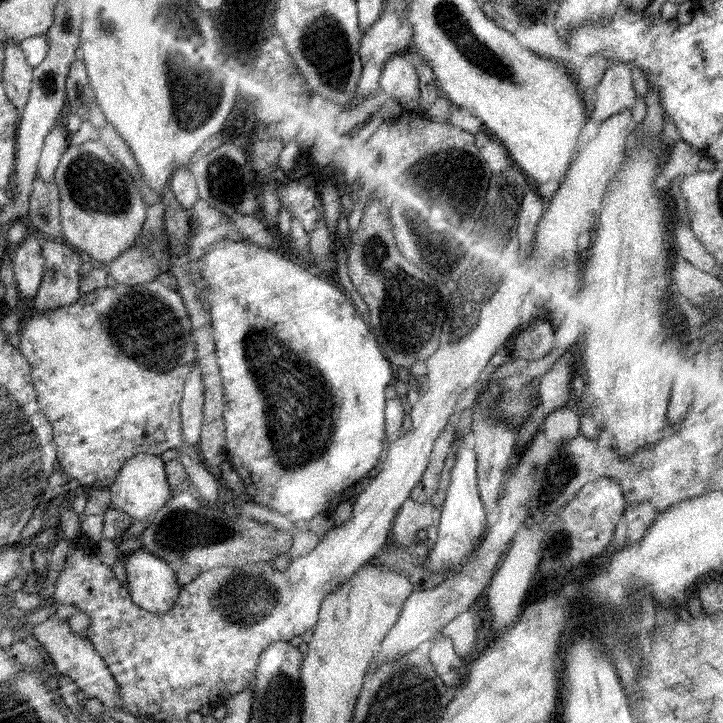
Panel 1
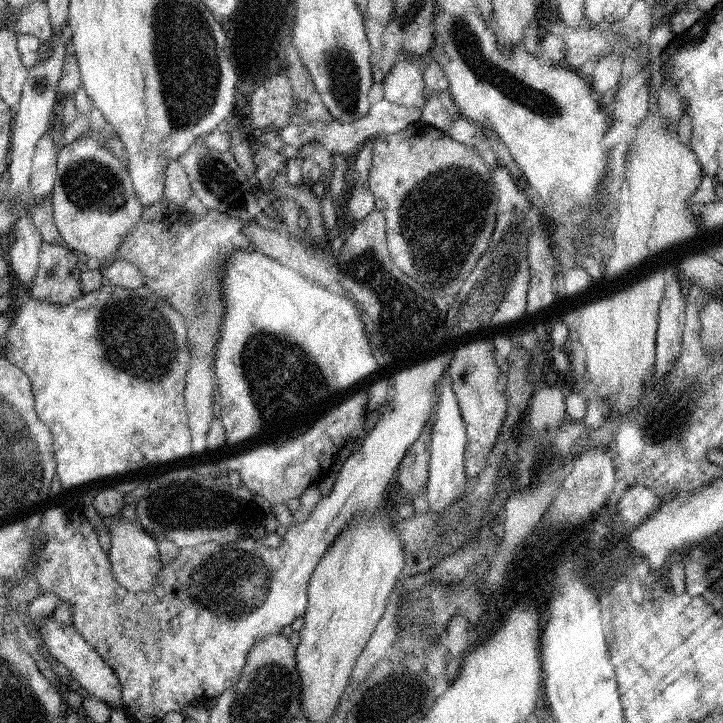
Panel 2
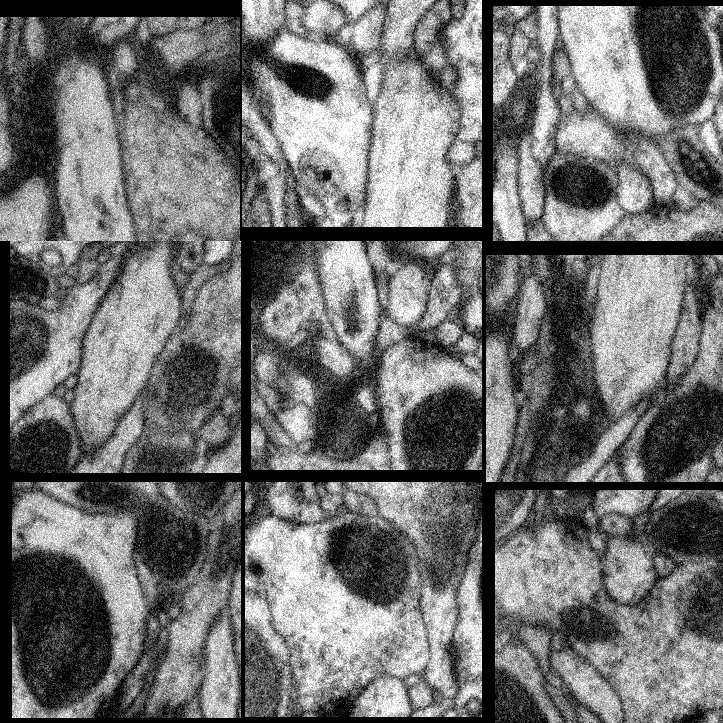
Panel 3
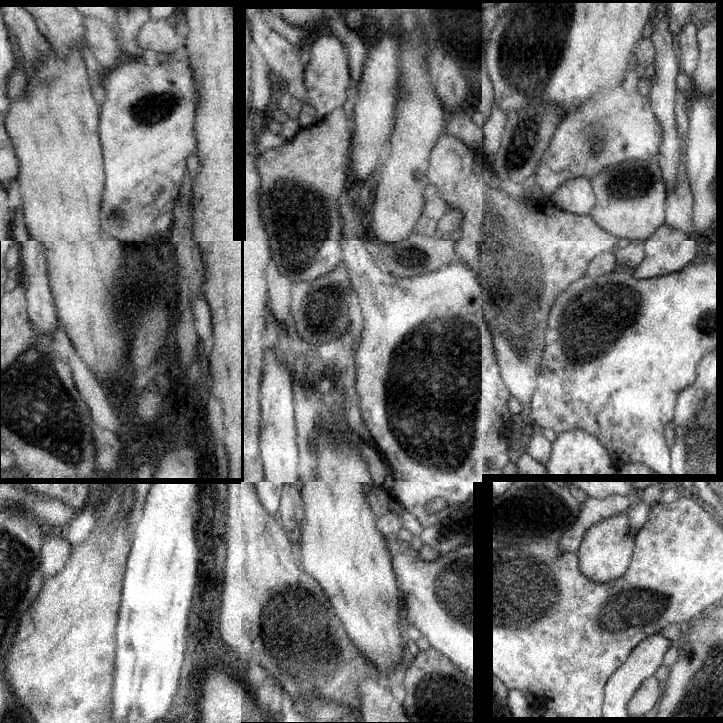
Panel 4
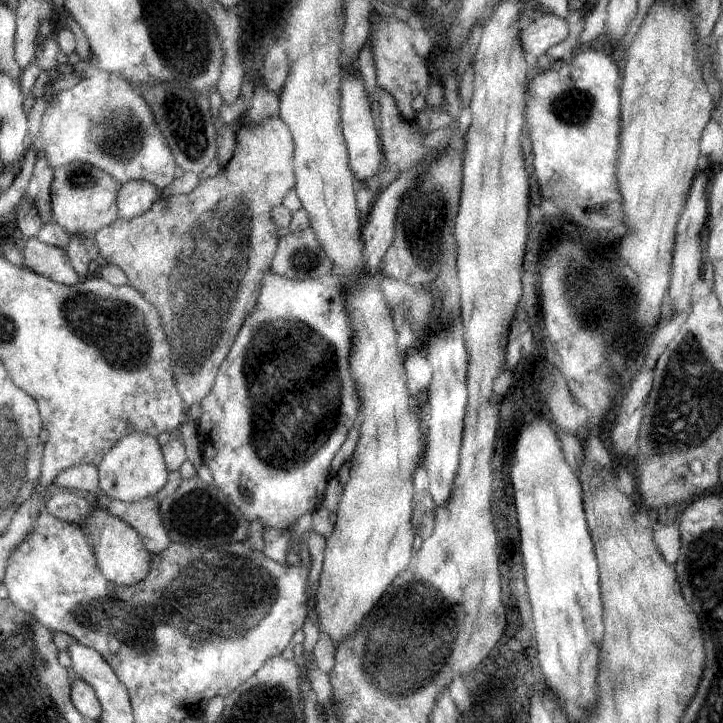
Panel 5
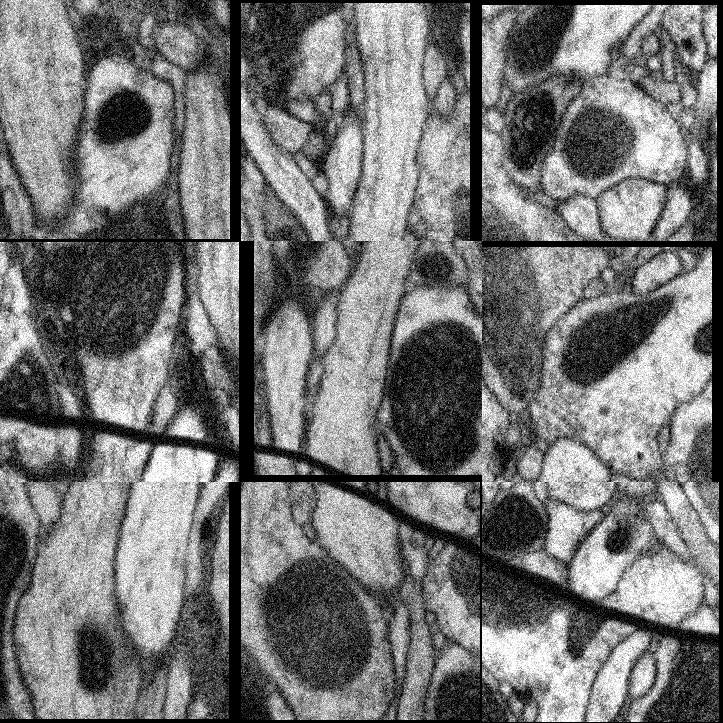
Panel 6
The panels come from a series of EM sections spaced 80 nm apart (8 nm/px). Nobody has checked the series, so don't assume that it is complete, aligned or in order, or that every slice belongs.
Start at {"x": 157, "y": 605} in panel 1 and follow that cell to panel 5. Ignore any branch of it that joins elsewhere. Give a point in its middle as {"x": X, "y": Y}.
{"x": 124, "y": 558}

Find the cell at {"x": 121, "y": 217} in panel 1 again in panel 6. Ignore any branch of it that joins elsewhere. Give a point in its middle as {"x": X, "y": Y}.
{"x": 627, "y": 211}

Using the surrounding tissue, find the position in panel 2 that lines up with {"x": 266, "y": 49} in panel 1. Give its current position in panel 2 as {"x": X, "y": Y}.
{"x": 276, "y": 59}

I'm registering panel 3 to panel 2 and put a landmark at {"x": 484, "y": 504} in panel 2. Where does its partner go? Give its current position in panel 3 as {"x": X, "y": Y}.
{"x": 5, "y": 51}

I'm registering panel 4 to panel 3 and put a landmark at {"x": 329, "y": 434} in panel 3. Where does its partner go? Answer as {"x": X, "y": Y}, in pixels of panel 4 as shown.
{"x": 406, "y": 215}

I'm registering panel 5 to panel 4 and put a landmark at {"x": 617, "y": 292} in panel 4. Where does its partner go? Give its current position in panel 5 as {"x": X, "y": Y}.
{"x": 98, "y": 300}

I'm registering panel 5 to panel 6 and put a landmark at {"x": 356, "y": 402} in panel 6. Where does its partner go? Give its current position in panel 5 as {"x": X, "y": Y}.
{"x": 375, "y": 400}

